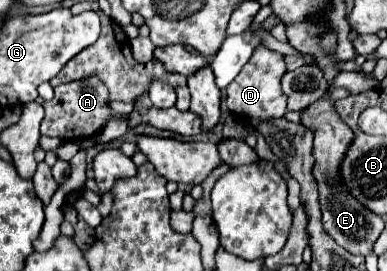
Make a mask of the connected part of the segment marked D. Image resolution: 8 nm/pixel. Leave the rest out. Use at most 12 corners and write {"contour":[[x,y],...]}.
{"contour":[[258,47],[226,89],[252,127],[284,117],[284,55]]}

